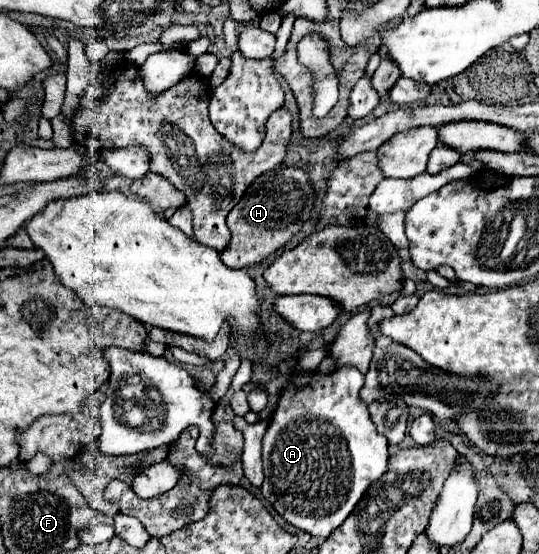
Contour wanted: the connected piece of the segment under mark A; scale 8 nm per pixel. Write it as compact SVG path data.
M338 366L330 374L294 374L280 392L276 410L270 416L262 438L264 484L262 496L292 526L310 532L316 538L328 538L362 498L366 488L386 472L388 442L376 432L368 406L360 400L364 374L354 366Z

